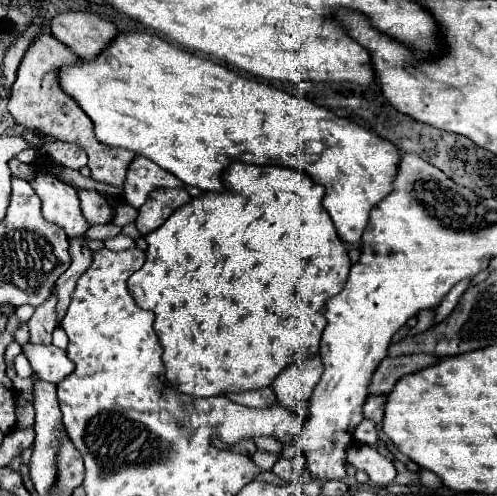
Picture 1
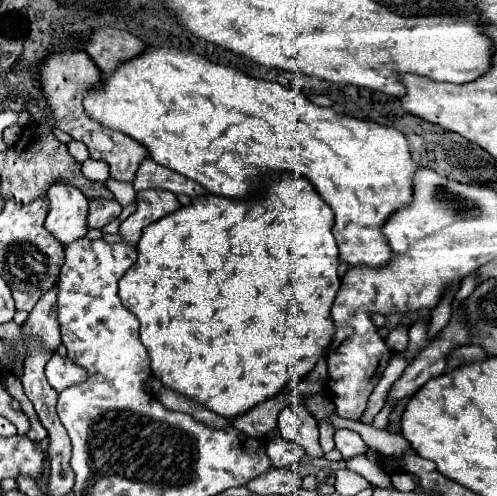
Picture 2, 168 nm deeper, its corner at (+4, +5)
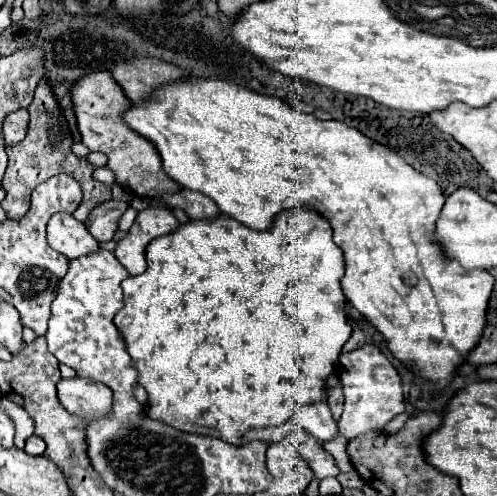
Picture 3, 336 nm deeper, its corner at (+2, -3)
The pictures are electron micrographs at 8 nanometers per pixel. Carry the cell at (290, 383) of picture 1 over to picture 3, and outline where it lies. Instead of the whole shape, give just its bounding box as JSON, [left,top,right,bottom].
[286,430,340,480]

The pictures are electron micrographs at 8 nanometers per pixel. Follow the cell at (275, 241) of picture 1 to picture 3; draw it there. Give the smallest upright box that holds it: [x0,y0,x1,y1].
[114,208,352,446]

